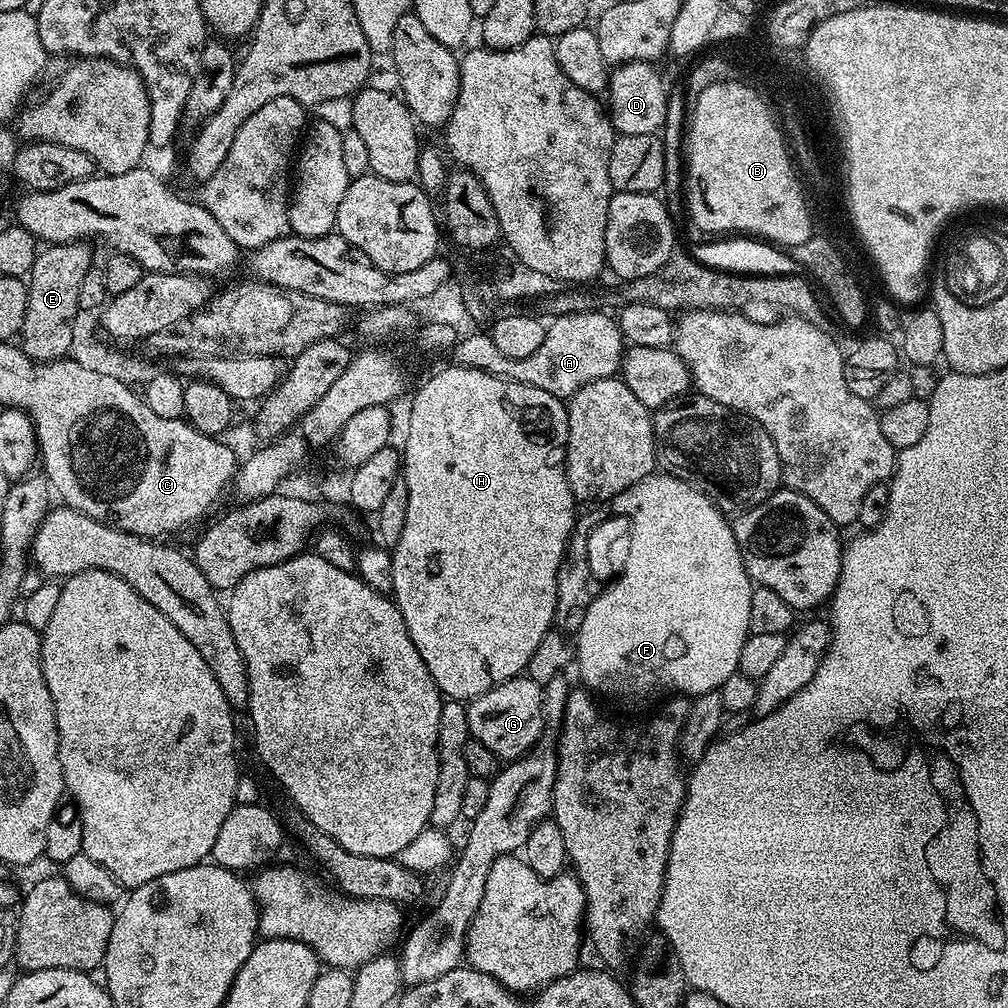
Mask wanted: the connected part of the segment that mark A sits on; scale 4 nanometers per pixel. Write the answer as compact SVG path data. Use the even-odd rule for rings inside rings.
M593 310L555 317L546 327L542 346L526 358L506 358L506 354L495 348L491 335L480 330L465 335L457 343L454 355L457 365L489 372L503 380L517 380L538 390L546 390L546 394L571 398L590 382L615 377L621 371L625 351L626 341L620 333L619 323L607 311Z

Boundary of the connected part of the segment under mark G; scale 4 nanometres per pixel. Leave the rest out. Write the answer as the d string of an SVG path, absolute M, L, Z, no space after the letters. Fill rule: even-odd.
M527 674L515 676L512 680L494 686L467 705L469 737L482 742L486 750L494 750L494 754L502 762L511 762L519 756L525 756L540 743L546 732L542 714L543 693L542 685L531 680Z

